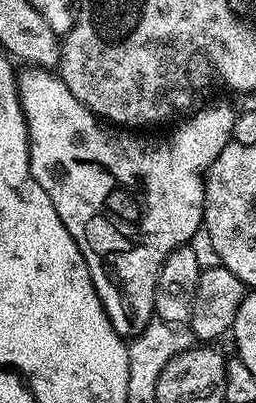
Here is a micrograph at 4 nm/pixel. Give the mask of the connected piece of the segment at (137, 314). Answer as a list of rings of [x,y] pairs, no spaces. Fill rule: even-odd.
[[[26,67],[23,70],[23,73],[21,70],[17,74],[18,101],[22,105],[23,115],[26,116],[26,134],[30,137],[30,170],[32,175],[36,179],[36,183],[40,183],[40,187],[44,187],[44,195],[48,195],[48,199],[52,199],[52,207],[56,207],[56,215],[60,215],[60,223],[64,223],[64,227],[68,227],[68,235],[72,235],[72,239],[76,239],[76,243],[84,255],[84,263],[88,263],[88,275],[92,275],[96,295],[100,299],[112,327],[123,339],[133,339],[136,335],[140,335],[140,331],[144,331],[144,327],[149,321],[155,320],[156,279],[160,275],[160,267],[164,263],[164,259],[168,259],[172,250],[193,242],[195,240],[193,237],[197,233],[199,236],[200,230],[203,228],[202,212],[204,211],[206,170],[210,168],[210,165],[216,159],[216,155],[220,151],[224,151],[226,145],[231,144],[236,109],[233,109],[228,102],[222,101],[219,105],[208,106],[207,109],[199,108],[193,115],[187,116],[185,120],[178,123],[183,123],[183,125],[175,124],[173,126],[175,129],[171,133],[164,134],[163,137],[141,137],[138,134],[141,132],[131,131],[126,127],[115,127],[99,120],[92,110],[82,106],[80,99],[76,99],[76,95],[72,95],[72,91],[68,91],[68,87],[62,82],[61,76],[58,76],[49,68]]]

